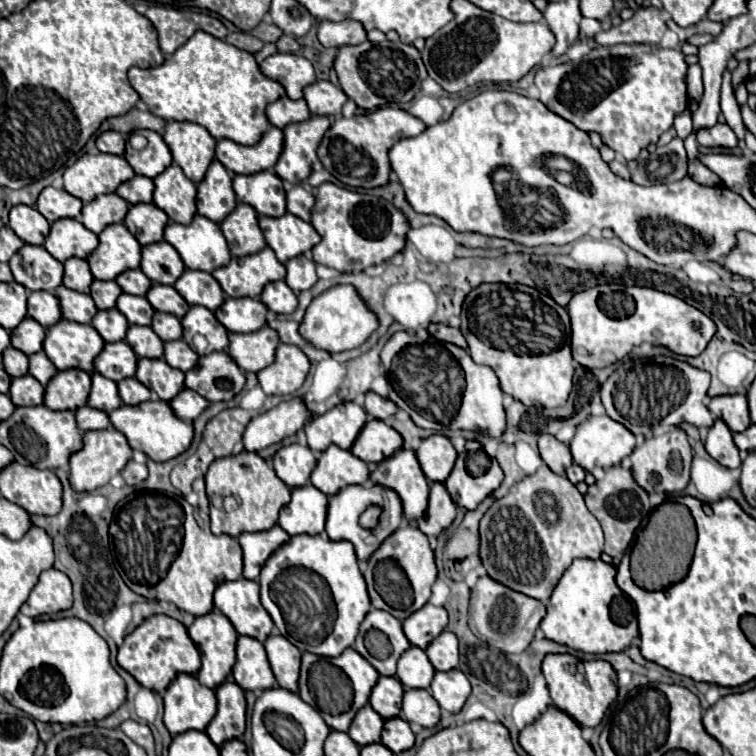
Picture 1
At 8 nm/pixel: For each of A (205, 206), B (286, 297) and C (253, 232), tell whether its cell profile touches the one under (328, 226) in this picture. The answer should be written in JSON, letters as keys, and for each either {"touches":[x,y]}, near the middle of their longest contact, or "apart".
{"A":"apart","B":"apart","C":"apart"}

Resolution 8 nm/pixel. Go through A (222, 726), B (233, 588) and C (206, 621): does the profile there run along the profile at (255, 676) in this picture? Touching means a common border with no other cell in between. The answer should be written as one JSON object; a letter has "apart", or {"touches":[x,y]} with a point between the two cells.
{"A":{"touches":[238,684]},"B":{"touches":[251,637]},"C":{"touches":[235,657]}}

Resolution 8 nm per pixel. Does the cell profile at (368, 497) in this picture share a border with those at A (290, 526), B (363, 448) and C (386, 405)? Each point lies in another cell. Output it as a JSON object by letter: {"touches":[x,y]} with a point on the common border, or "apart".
{"A":{"touches":[326,515]},"B":"apart","C":"apart"}

